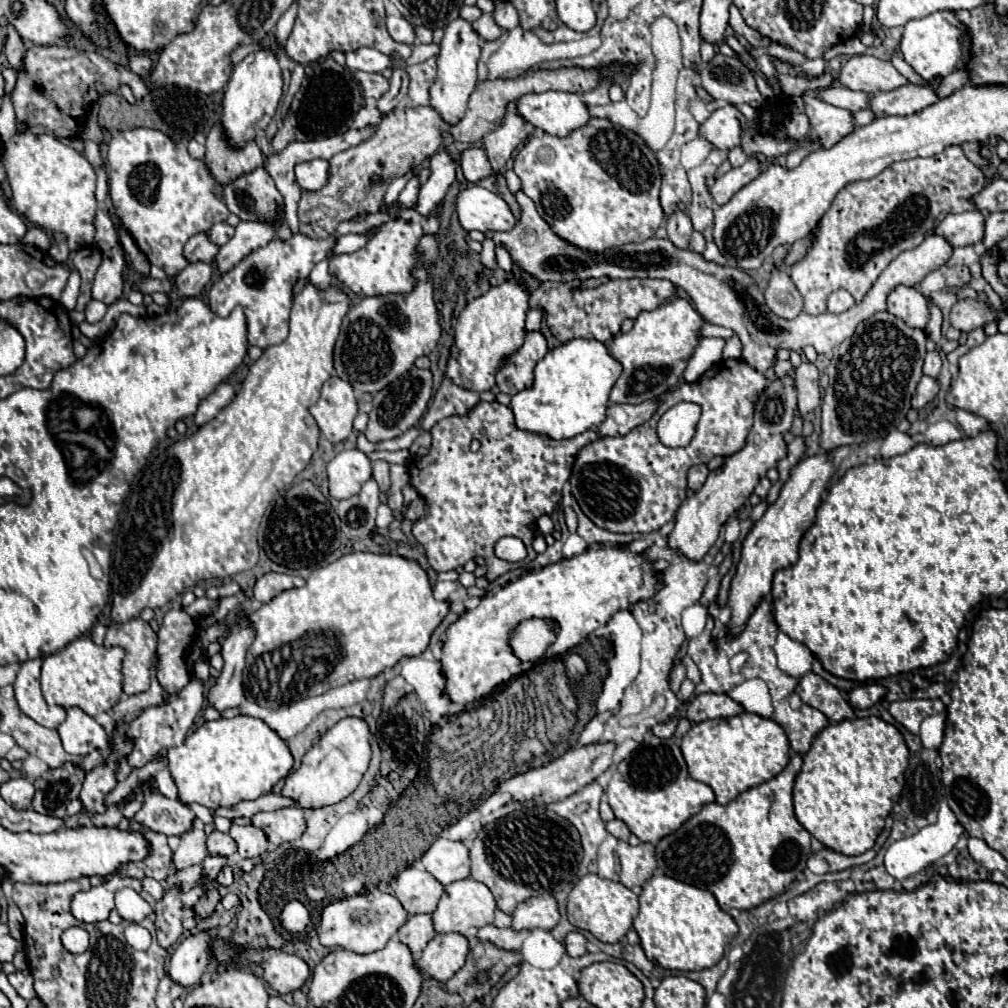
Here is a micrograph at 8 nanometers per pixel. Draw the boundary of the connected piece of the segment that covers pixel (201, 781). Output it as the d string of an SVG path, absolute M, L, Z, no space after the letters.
M237 715L233 719L205 721L183 745L167 751L167 767L179 789L181 803L199 803L217 809L269 793L279 779L289 775L293 757L285 741L261 719Z

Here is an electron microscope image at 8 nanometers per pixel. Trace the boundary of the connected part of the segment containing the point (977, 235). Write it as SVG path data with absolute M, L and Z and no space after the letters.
M965 211L959 215L947 215L935 233L941 233L953 247L977 245L983 241L985 215L981 211Z

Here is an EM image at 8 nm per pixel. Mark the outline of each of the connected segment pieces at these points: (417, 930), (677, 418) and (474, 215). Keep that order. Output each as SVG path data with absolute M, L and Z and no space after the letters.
M427 913L411 915L409 921L399 929L399 941L409 945L415 957L421 955L421 951L433 937L435 937L435 927L433 927L431 915Z
M681 401L665 411L657 423L657 437L667 447L685 447L693 439L701 407L697 403Z
M471 185L457 195L457 215L465 231L509 231L515 227L515 217L509 205L489 189Z

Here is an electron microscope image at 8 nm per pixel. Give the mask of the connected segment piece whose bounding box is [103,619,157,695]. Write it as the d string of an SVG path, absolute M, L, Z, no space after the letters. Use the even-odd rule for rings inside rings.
M133 619L121 625L109 625L103 647L123 647L123 691L137 695L149 689L149 667L157 649L157 633L143 619Z

